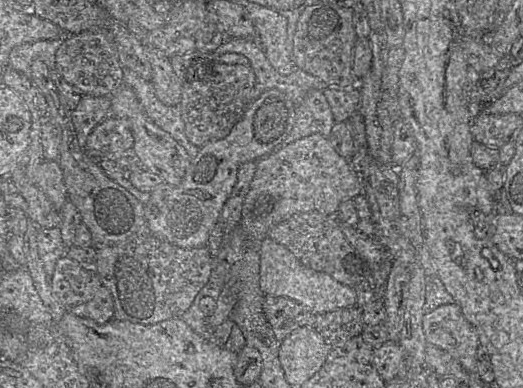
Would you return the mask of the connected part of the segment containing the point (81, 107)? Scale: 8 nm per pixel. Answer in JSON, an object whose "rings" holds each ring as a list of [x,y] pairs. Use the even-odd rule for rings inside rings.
{"rings":[[[80,94],[80,99],[71,111],[71,120],[79,147],[85,151],[86,140],[92,129],[110,115],[110,96]]]}

